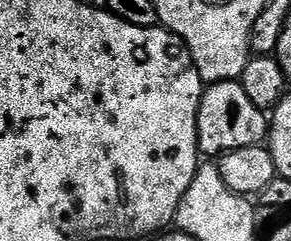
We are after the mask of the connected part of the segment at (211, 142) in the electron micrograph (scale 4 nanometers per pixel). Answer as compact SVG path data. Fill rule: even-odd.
M241 80L215 81L207 84L202 91L198 112L198 151L199 154L214 159L228 151L240 147L263 144L268 137L268 114L252 104L252 99L244 95Z

